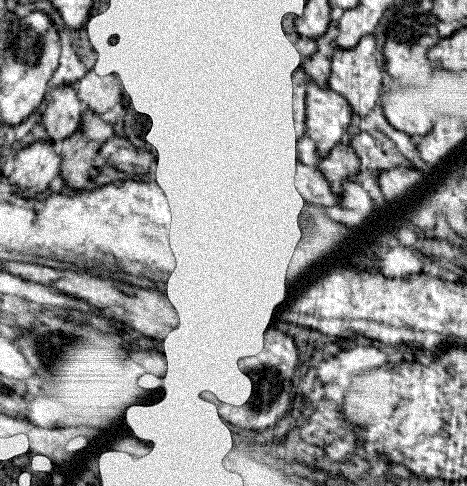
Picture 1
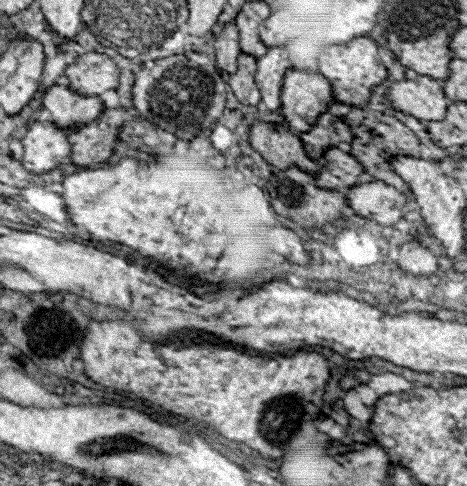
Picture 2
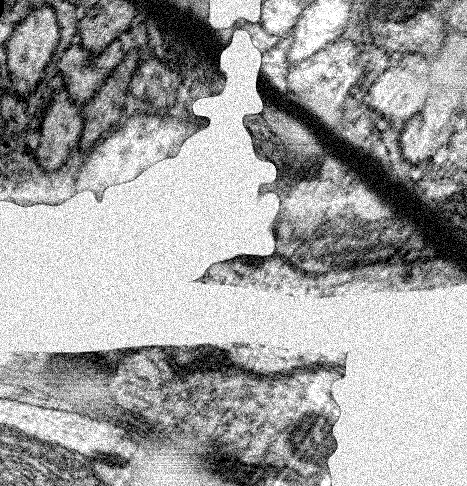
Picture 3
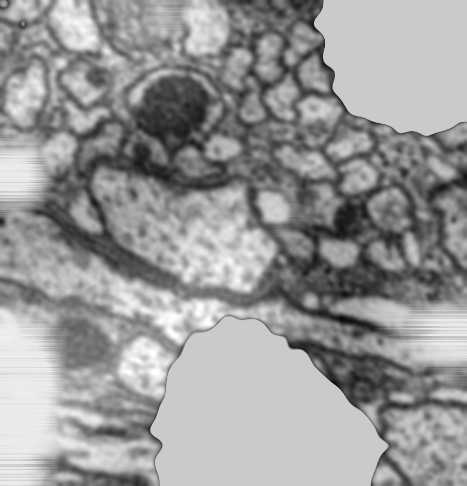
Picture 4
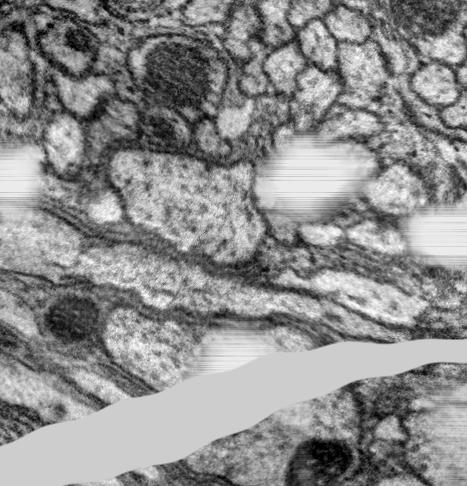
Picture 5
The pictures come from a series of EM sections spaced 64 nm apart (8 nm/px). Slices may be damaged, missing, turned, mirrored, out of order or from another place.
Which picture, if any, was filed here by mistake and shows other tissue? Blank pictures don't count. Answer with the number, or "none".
none

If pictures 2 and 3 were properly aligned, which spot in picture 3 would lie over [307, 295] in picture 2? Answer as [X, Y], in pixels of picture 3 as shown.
[290, 271]

